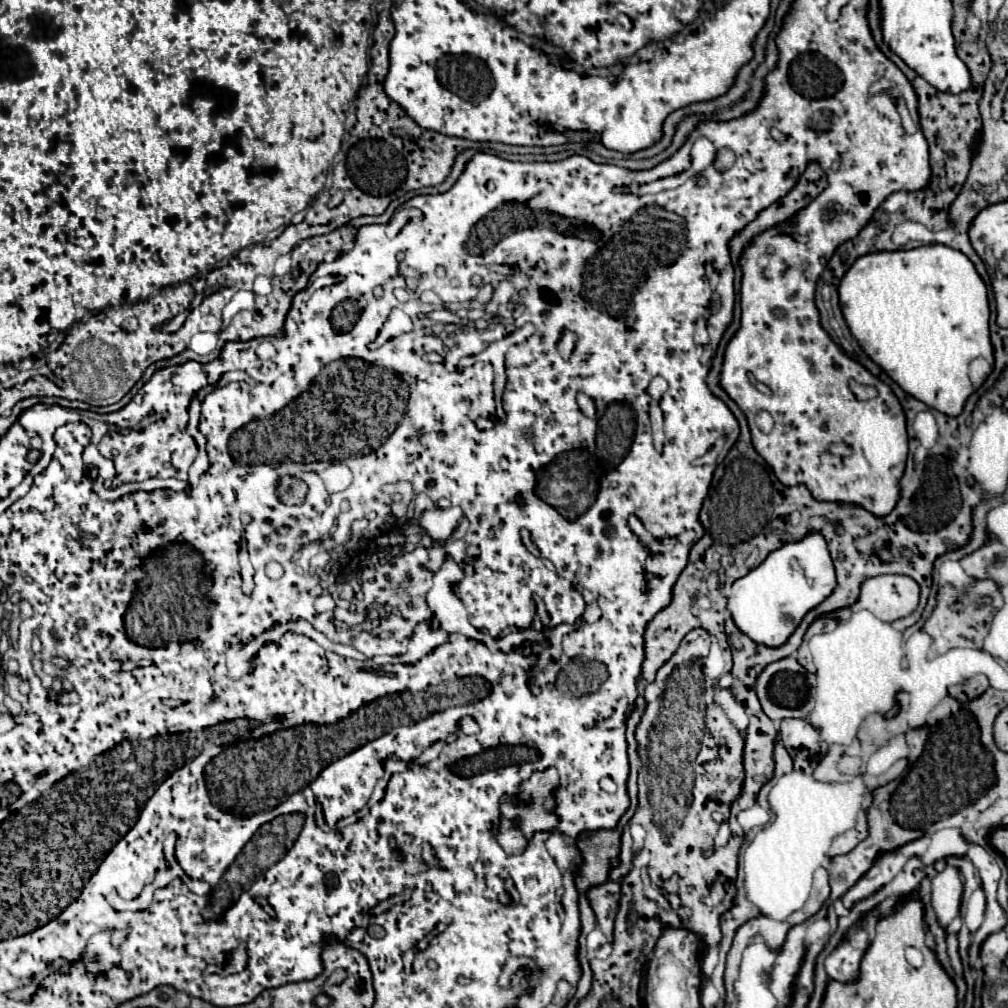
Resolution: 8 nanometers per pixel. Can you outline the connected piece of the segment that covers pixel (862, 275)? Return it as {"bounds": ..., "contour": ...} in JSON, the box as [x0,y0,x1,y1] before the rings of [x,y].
{"bounds":[839,245,993,417],"contour":[[[923,245],[911,251],[881,251],[859,257],[839,285],[843,317],[861,349],[909,395],[949,417],[963,411],[975,387],[969,379],[969,363],[977,357],[993,361],[989,335],[987,287],[975,265],[947,245]]]}

